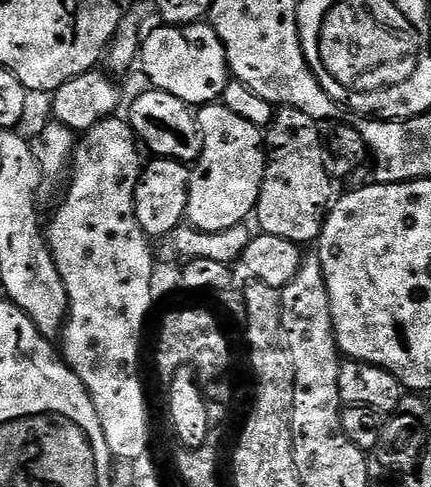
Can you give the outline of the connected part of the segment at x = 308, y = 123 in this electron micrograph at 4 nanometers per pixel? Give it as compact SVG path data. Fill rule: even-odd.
M279 107L275 112L275 122L271 124L265 135L267 149L267 172L261 185L257 219L259 215L258 230L265 235L285 237L289 241L300 245L314 244L323 232L323 221L333 202L331 187L333 180L327 175L325 161L323 160L324 136L319 135L320 124L309 113L301 113L301 109L292 107Z

